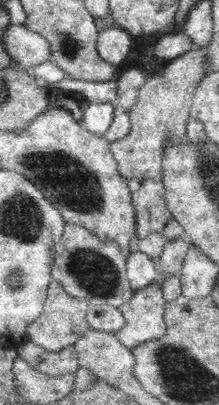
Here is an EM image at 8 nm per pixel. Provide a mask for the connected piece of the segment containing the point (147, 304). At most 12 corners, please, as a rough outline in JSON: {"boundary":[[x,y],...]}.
{"boundary":[[159,282],[118,307],[114,333],[129,350],[163,337],[166,303]]}

